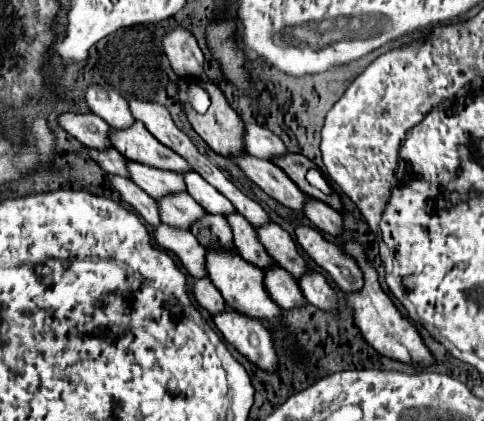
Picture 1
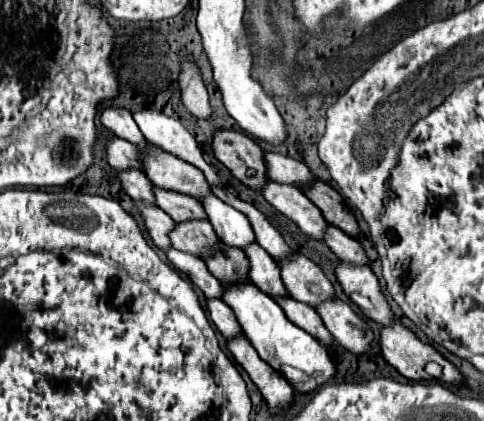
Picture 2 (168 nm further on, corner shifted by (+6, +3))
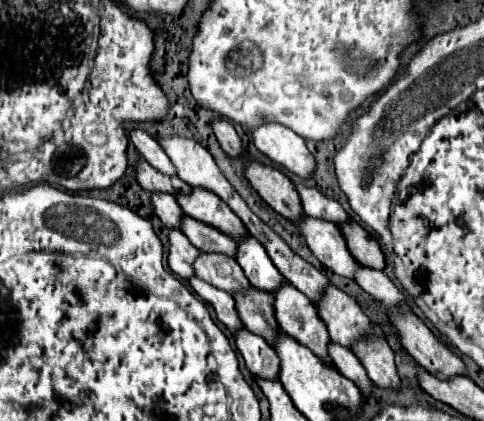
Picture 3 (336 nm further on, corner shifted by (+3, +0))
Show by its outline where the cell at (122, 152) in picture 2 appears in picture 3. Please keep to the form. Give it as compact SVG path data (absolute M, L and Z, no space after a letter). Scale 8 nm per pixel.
M139 160L137 164L137 180L147 192L167 192L167 194L189 194L191 188L177 176L169 178L155 168L151 168L145 160Z

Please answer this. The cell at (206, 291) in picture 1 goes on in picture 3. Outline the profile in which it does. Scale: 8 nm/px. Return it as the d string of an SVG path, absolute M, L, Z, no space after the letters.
M243 328L235 334L235 344L253 378L277 380L277 354L261 336Z

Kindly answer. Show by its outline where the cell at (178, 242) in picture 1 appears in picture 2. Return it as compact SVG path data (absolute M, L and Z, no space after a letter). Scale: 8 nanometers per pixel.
M164 249L168 261L182 273L190 275L190 281L204 291L206 297L220 297L222 295L222 285L220 281L208 271L206 263L200 257L194 257L192 253L182 253L178 249Z

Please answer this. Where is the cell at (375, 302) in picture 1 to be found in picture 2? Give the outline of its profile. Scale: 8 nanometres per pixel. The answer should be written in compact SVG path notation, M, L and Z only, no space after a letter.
M392 321L380 329L380 351L386 363L390 363L400 375L412 381L432 379L424 371L426 361L434 361L442 367L444 383L460 383L462 375L458 369L446 361L432 345L422 343L414 331L410 331L402 321Z

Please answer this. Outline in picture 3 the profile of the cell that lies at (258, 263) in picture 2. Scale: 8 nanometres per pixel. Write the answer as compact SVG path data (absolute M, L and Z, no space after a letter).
M291 284L279 288L273 296L281 330L293 336L299 344L311 348L311 352L317 352L321 360L329 360L329 352L325 352L325 348L329 346L331 338L325 322L317 316L317 308L311 304L311 300Z

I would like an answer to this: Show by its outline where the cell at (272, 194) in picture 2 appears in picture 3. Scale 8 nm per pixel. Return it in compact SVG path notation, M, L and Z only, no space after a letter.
M303 216L297 222L297 228L303 232L311 252L325 268L353 280L353 268L357 268L357 260L351 256L345 236L335 224Z

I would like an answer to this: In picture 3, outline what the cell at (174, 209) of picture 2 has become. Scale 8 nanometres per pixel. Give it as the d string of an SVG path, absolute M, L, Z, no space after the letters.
M185 216L183 234L199 252L225 252L225 256L233 256L233 240L199 220Z

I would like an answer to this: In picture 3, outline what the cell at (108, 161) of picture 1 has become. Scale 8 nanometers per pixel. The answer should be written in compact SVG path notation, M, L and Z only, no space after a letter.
M151 194L151 200L153 200L153 208L155 208L155 214L161 218L161 222L167 226L167 228L177 228L181 230L181 216L183 210L181 206L177 204L175 196L169 196L169 194Z

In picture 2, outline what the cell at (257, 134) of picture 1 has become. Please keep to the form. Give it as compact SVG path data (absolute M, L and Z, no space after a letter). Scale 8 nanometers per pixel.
M264 151L264 161L266 161L266 175L270 173L268 177L274 181L290 183L294 187L304 187L314 179L310 169L302 161L290 157L290 155Z

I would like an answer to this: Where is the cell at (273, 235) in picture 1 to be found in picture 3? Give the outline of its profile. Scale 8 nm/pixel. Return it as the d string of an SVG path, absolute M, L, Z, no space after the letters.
M335 286L327 288L321 302L315 306L321 320L327 324L331 340L345 348L349 348L349 344L353 344L353 340L357 340L357 336L361 336L371 324L359 304Z

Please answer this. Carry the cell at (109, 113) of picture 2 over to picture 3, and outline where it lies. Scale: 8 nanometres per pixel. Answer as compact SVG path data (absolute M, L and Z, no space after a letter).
M131 130L129 134L131 142L135 144L135 148L139 150L139 154L153 166L157 168L159 172L165 172L165 176L177 176L177 170L173 168L169 156L165 156L163 148L157 144L157 140L153 140L147 132L143 130Z

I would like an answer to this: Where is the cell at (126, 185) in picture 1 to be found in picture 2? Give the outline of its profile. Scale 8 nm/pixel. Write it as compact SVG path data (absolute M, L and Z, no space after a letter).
M134 201L134 205L140 209L140 215L144 219L144 225L148 229L148 235L152 237L154 245L160 249L170 247L168 233L174 227L174 221L170 215L166 215L158 205L146 203L146 201Z

